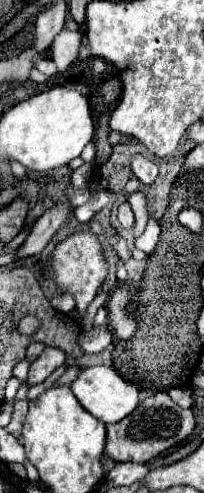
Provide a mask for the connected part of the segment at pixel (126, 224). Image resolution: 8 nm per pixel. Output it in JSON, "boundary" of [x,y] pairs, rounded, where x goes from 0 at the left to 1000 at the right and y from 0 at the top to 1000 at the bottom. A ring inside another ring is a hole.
{"boundary":[[[608,408],[588,420],[578,420],[578,448],[608,465],[637,465],[657,456],[657,432],[637,424],[637,412]]]}

